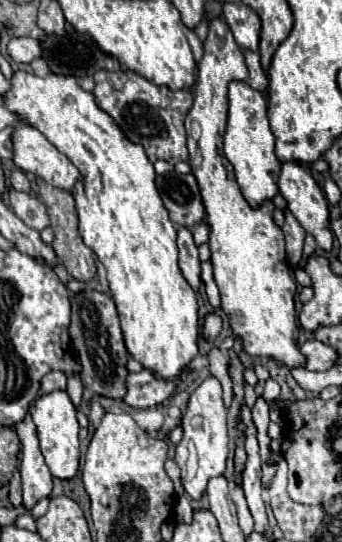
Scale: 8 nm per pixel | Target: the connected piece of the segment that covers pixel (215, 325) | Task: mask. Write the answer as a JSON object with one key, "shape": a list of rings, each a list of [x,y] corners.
{"shape":[[[213,312],[205,318],[205,328],[203,328],[203,336],[205,338],[215,338],[221,332],[221,318]]]}

